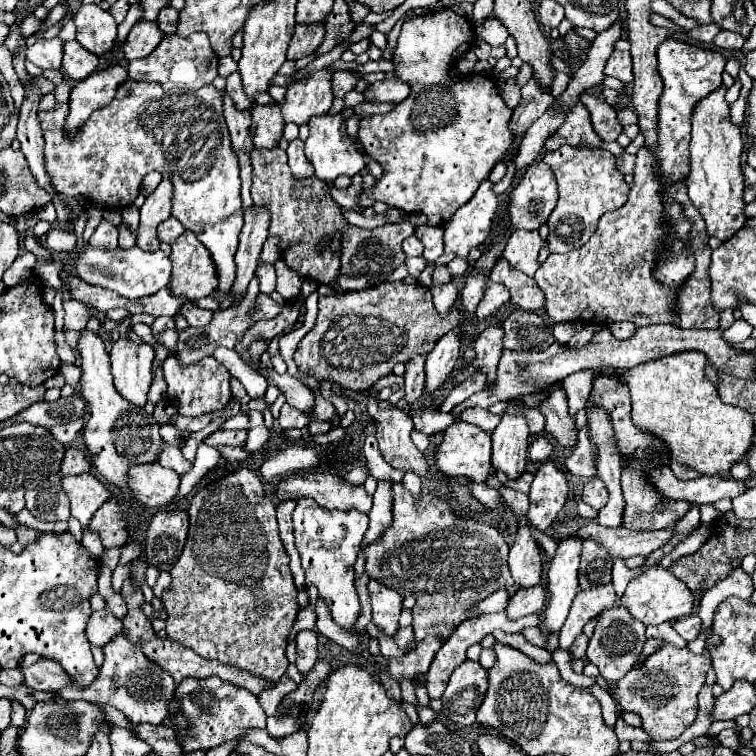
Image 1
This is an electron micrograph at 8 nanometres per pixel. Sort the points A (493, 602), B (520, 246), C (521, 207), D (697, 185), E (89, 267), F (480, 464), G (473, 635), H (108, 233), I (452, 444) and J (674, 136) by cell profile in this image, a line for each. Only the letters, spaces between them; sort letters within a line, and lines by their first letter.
A
B
C
D
E
F I
G
H
J

